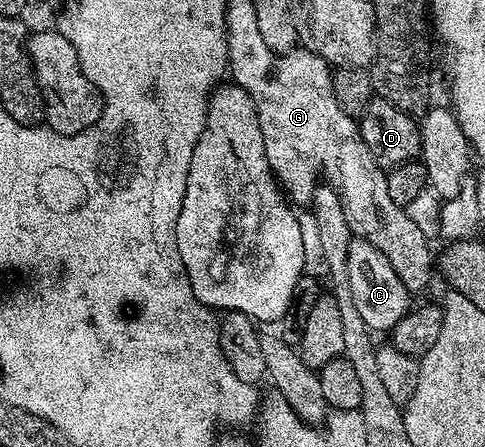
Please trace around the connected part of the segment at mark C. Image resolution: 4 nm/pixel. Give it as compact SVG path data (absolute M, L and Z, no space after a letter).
M355 237L349 243L348 269L350 292L353 294L353 304L357 306L357 311L364 321L365 327L369 327L372 334L386 334L395 328L395 324L404 317L406 313L412 312L412 294L408 293L407 288L393 271L389 264L389 259L373 247L373 243L366 241L364 237Z

